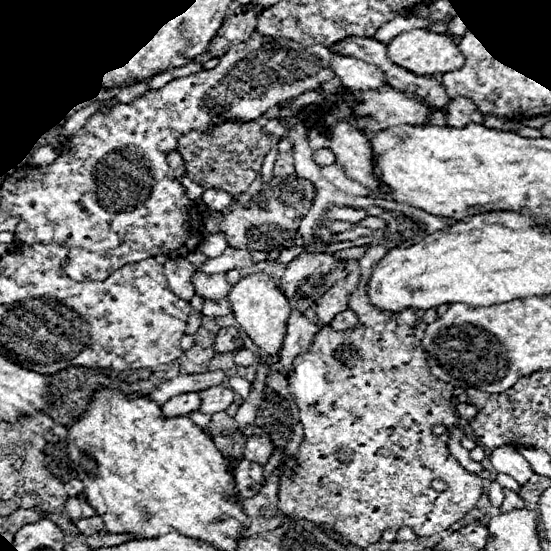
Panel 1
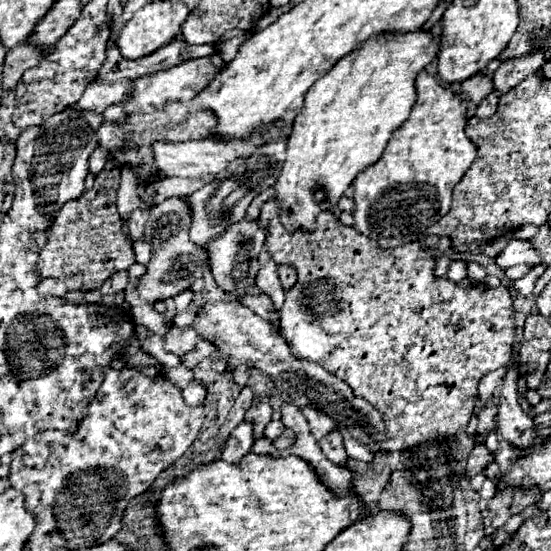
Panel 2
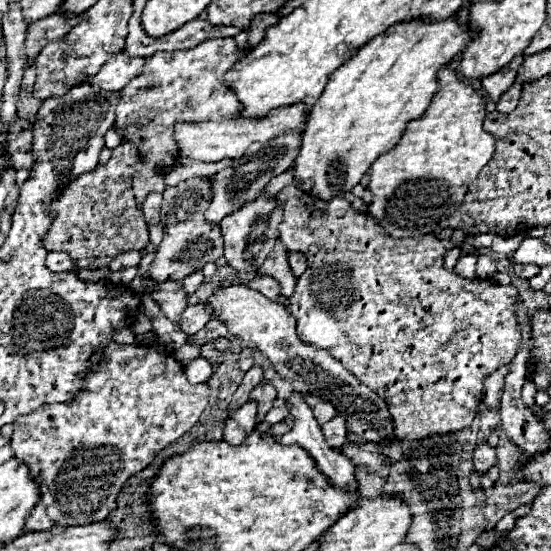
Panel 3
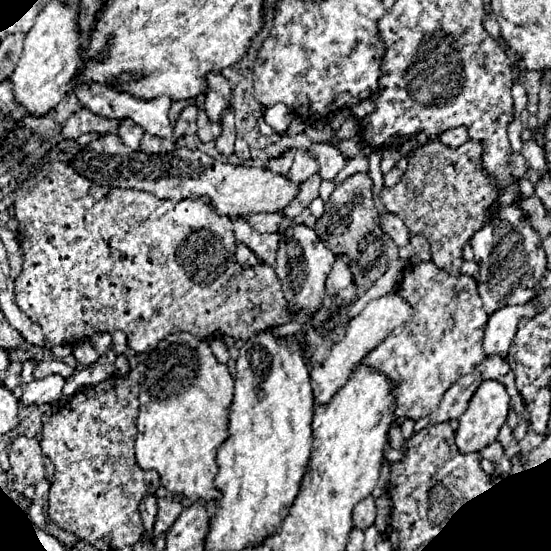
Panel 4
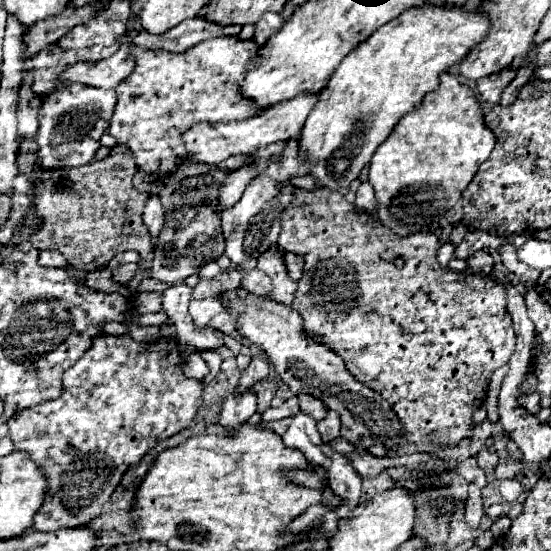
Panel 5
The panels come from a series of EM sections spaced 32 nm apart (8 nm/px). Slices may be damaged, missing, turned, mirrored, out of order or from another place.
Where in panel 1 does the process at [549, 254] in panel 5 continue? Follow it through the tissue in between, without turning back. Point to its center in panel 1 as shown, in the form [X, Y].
[508, 460]

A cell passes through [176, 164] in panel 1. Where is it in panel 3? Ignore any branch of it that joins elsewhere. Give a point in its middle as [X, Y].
[57, 262]

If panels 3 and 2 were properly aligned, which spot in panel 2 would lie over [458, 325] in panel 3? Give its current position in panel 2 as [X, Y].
[449, 330]

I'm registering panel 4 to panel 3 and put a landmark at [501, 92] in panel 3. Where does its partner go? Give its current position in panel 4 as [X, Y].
[158, 510]

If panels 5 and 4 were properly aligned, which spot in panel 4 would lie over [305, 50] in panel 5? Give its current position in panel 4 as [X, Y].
[348, 445]

